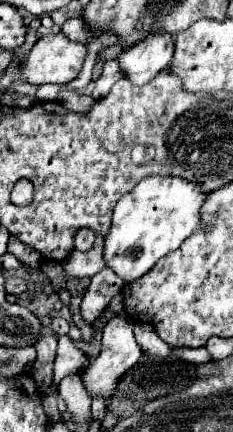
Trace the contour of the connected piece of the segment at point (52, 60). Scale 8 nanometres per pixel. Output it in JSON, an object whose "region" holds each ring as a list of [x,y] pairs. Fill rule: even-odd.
{"region":[[[64,35],[40,37],[32,51],[20,65],[20,75],[32,85],[44,83],[68,83],[78,77],[86,47],[82,43],[68,41]]]}

